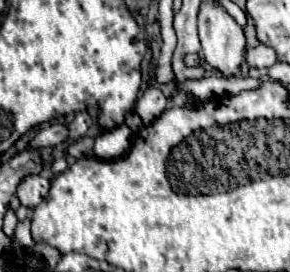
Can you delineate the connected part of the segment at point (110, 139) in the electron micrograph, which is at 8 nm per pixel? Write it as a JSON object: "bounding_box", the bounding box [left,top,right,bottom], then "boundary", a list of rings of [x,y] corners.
{"bounding_box":[94,126,130,160],"boundary":[[[116,126],[112,130],[106,130],[96,136],[94,154],[102,160],[114,160],[124,156],[130,148],[130,128],[128,126]]]}

